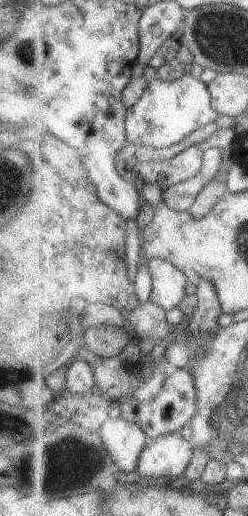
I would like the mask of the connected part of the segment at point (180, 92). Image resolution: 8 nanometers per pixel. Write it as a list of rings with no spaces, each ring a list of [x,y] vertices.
[[[189,73],[171,81],[155,78],[127,110],[127,141],[136,146],[157,149],[171,147],[207,123],[217,121],[219,116],[212,106],[208,85],[201,78],[195,78]]]

